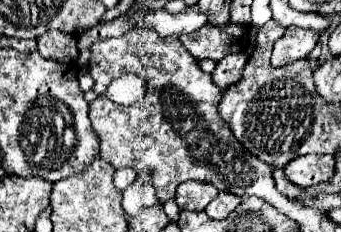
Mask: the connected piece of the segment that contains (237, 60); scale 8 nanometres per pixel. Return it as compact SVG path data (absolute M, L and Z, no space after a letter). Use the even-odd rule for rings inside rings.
M229 53L227 57L223 57L223 61L217 61L217 67L213 71L215 85L223 91L225 87L239 81L245 63L247 63L247 53Z

